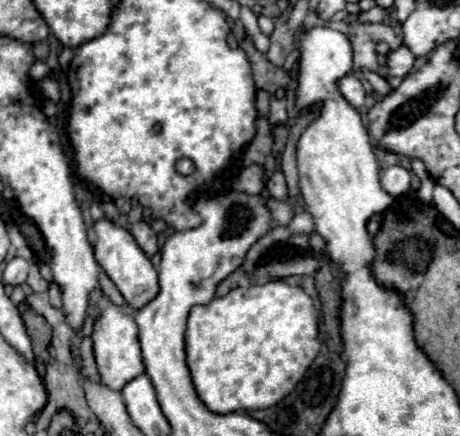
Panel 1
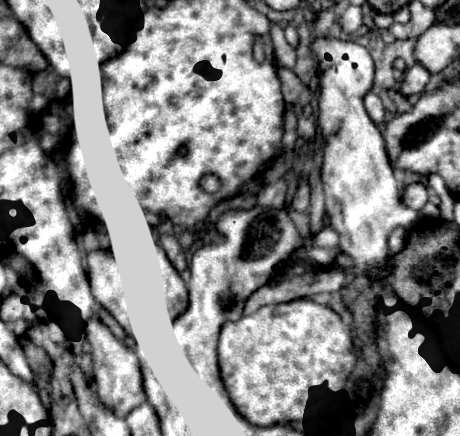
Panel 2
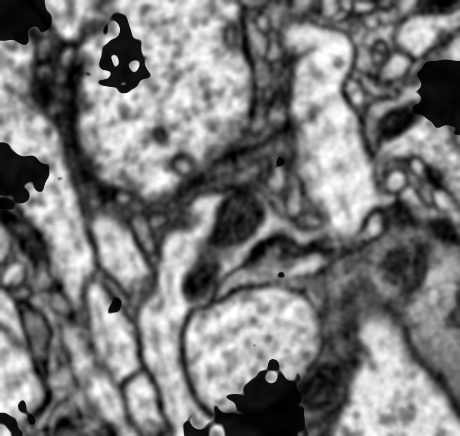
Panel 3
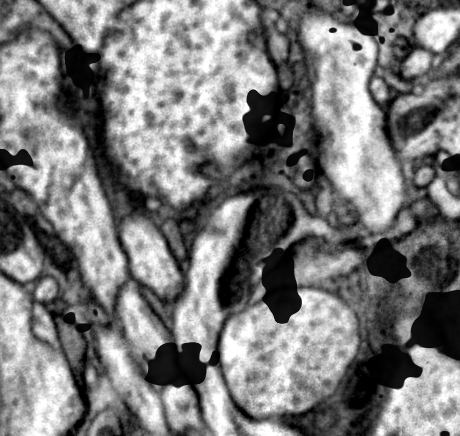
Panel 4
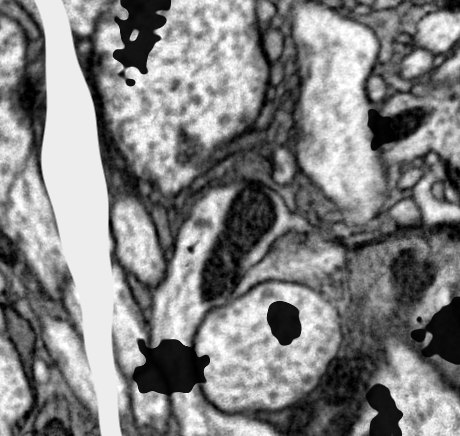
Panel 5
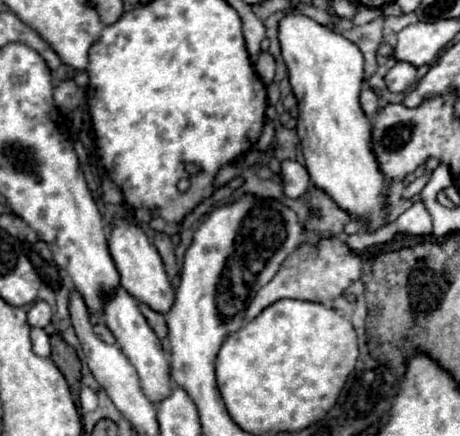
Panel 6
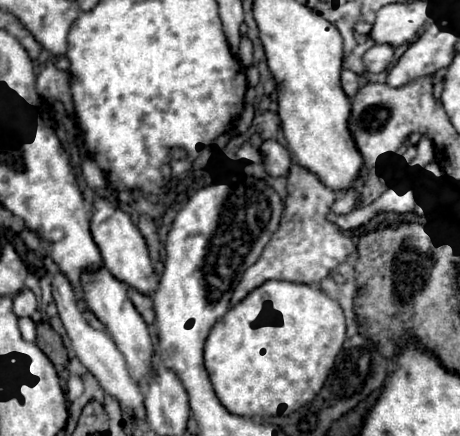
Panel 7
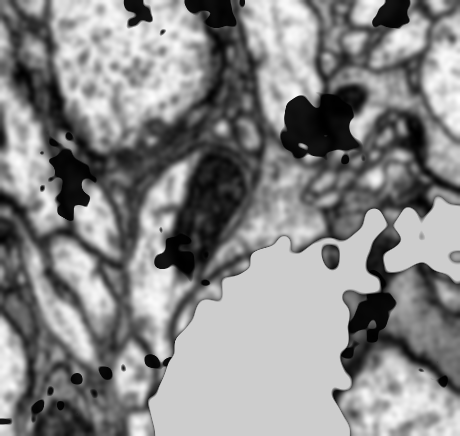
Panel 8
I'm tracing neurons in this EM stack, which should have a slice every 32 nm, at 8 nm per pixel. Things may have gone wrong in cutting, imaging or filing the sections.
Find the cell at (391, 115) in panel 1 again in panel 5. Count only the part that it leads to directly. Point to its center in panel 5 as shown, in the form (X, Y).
(411, 128)

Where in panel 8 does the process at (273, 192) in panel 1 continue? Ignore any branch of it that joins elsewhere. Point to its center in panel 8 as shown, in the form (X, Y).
(251, 138)

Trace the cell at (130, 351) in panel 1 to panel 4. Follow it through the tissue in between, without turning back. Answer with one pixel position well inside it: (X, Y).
(148, 339)

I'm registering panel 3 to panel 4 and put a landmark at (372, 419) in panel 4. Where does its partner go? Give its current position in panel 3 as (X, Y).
(331, 422)

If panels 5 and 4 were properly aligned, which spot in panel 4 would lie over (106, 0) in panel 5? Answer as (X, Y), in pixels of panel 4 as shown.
(110, 14)

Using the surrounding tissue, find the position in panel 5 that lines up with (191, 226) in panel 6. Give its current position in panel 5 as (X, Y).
(186, 199)

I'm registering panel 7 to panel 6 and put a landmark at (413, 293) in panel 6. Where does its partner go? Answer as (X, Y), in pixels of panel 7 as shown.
(399, 272)

